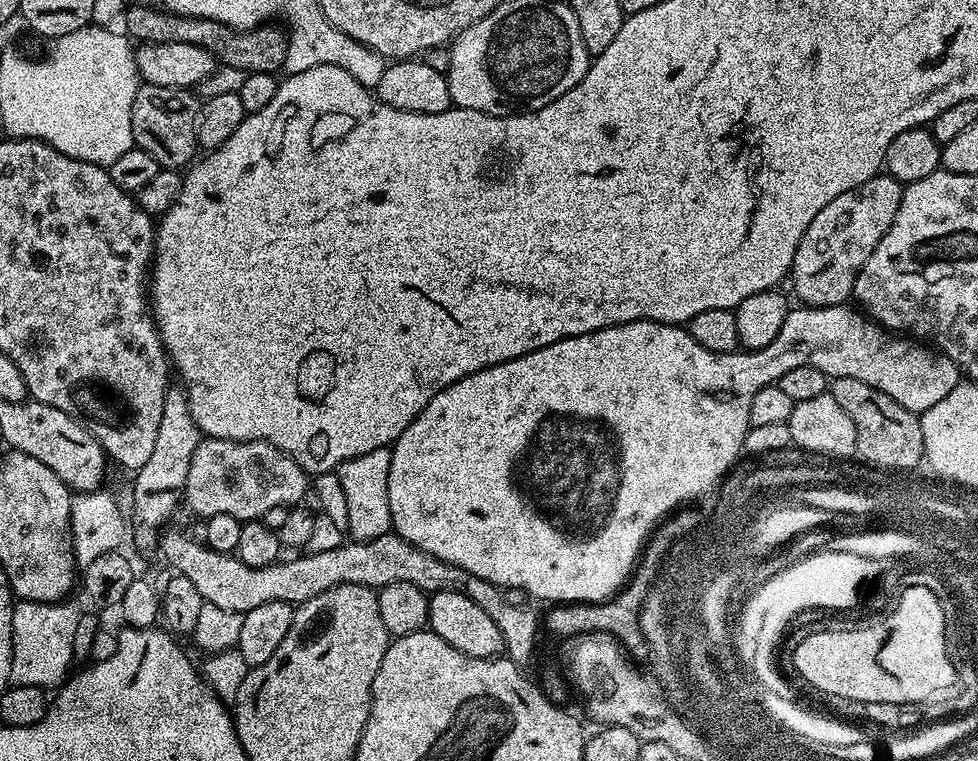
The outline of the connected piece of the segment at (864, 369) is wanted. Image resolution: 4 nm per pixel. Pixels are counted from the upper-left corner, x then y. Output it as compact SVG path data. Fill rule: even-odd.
M847 303L825 308L796 306L789 311L786 322L782 322L782 330L778 330L778 338L780 342L792 344L792 356L796 356L798 366L818 366L818 370L822 370L822 374L830 378L849 376L866 382L868 386L874 386L876 390L882 391L894 399L894 402L919 416L935 403L942 402L954 386L961 383L962 373L949 356L923 343L896 335L855 307L848 307Z

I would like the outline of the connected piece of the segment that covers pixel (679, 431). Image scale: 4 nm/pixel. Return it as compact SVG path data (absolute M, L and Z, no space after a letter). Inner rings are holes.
M635 320L590 334L566 338L542 350L534 350L525 356L483 368L474 374L463 376L461 380L446 386L433 396L422 414L418 414L418 418L414 418L414 422L410 422L410 426L406 426L395 444L391 445L388 497L392 531L397 536L406 538L406 542L418 546L418 550L426 550L426 554L434 554L434 558L450 562L450 566L460 566L462 570L478 578L486 578L486 582L495 584L500 590L521 588L528 592L529 597L553 602L611 600L627 584L645 551L648 536L652 534L648 524L653 524L656 516L662 515L664 508L674 503L674 498L682 498L708 484L719 485L722 478L741 459L744 439L750 427L750 401L754 394L758 394L759 389L760 364L756 364L756 350L718 354L714 350L706 350L706 346L698 346L698 342L690 338L687 327L663 324L657 320ZM604 424L612 431L616 444L612 440L596 440L589 446L588 452L593 460L588 464L588 472L596 484L588 488L586 481L574 481L568 488L568 496L572 499L572 504L568 504L567 498L560 493L560 476L568 472L568 431L573 428L574 431L585 432L588 436L600 436L604 432ZM604 476L617 476L616 485L608 496L608 504L604 504L604 488L600 485Z

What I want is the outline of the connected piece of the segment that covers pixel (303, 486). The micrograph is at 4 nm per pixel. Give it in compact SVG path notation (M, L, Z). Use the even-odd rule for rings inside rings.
M201 439L198 450L194 450L194 458L190 458L190 474L186 474L186 486L182 497L183 503L199 518L207 518L214 514L230 514L230 518L240 521L259 520L268 510L274 507L291 508L299 505L310 492L308 487L309 473L294 462L282 450L270 446L261 440L214 440Z

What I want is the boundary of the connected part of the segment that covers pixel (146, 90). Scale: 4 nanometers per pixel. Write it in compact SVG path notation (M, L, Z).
M141 83L140 89L136 91L132 111L132 138L135 147L146 150L146 154L153 156L161 168L180 170L191 165L197 155L195 152L198 152L196 121L200 119L201 107L195 91Z

